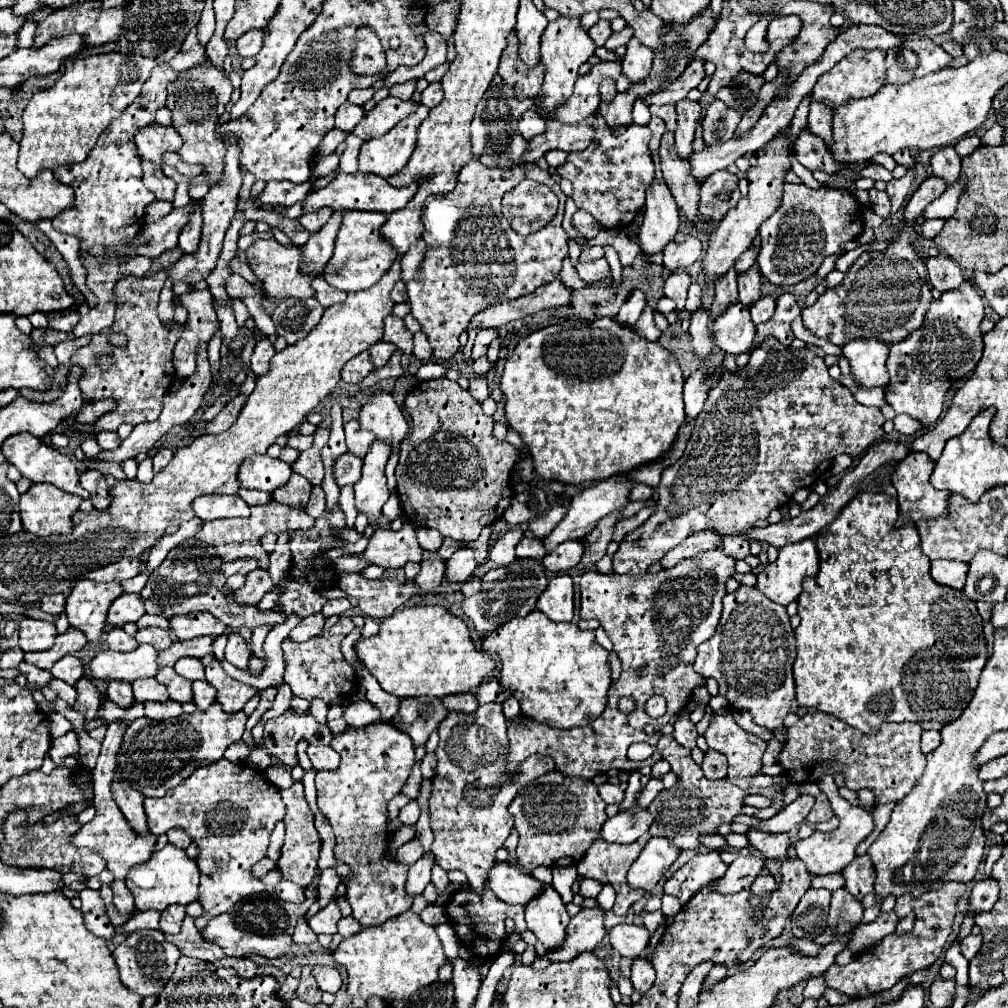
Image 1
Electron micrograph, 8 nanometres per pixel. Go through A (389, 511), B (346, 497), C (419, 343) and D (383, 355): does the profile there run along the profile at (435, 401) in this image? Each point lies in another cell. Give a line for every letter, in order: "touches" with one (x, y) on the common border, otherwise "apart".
A: touches (399, 500)
B: apart
C: apart
D: apart

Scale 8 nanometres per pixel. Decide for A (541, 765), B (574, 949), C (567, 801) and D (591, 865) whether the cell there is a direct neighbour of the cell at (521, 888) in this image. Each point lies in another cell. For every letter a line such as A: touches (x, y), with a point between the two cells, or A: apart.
A: touches (486, 873)
B: apart
C: touches (523, 870)
D: apart

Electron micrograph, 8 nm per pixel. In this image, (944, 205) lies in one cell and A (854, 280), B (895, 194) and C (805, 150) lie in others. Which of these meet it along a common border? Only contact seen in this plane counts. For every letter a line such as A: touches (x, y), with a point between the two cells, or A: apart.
A: touches (933, 200)
B: apart
C: apart

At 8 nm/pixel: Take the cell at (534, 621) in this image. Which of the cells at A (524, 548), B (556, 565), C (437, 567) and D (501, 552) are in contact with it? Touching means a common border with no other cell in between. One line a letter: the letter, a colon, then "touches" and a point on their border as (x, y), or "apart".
A: apart
B: apart
C: apart
D: apart

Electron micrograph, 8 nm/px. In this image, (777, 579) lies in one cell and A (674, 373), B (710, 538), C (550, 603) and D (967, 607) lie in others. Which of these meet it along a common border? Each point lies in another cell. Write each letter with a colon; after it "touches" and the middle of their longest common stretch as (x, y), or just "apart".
A: apart
B: apart
C: apart
D: touches (816, 573)

